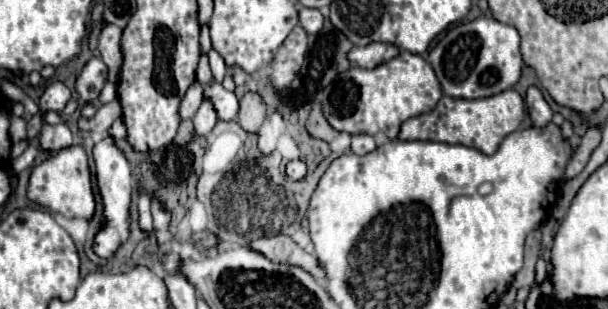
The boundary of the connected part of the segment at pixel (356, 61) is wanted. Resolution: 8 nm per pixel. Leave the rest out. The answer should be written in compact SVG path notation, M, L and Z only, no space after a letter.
M370 43L366 47L354 47L348 55L352 65L364 67L364 69L374 69L380 63L390 61L392 57L398 55L398 47L390 43Z

